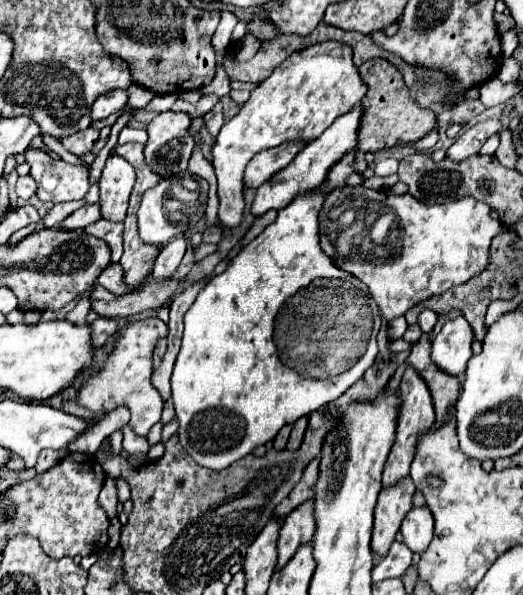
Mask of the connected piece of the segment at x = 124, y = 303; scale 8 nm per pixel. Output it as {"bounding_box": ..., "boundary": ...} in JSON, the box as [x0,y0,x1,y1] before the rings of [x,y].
{"bounding_box":[90,278,184,318],"boundary":[[[148,278],[140,288],[130,290],[122,296],[108,292],[104,286],[96,286],[90,294],[92,310],[98,312],[98,316],[106,316],[106,318],[114,318],[114,316],[130,318],[144,310],[158,308],[182,286],[184,286],[184,280],[176,280],[176,278],[170,278],[164,282],[156,282]]]}

